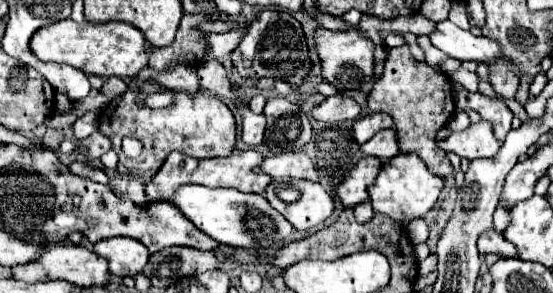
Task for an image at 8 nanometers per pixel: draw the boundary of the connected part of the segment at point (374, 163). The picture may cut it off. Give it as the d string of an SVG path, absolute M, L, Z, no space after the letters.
M363 156L361 158L361 162L351 170L351 174L337 188L337 194L339 194L345 208L353 208L353 206L357 206L369 198L367 186L373 184L381 166L383 166L383 162L375 156Z

